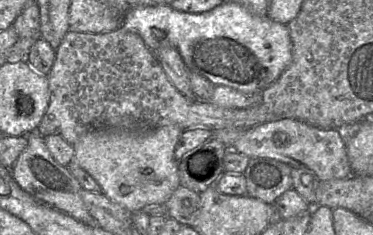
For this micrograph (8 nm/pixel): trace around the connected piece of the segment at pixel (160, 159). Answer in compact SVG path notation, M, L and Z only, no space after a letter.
M176 125L139 131L93 129L73 144L73 159L94 178L106 197L135 212L149 205L165 204L180 187L174 150L183 131Z

